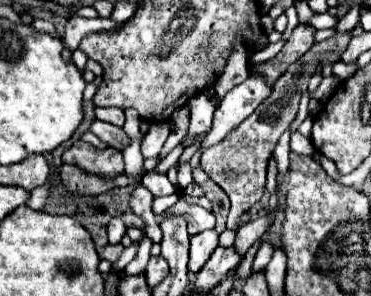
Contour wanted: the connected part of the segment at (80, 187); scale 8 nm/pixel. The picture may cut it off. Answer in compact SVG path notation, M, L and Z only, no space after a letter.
M64 164L62 166L62 182L66 186L68 192L78 192L78 194L102 194L110 188L116 186L128 186L128 184L140 184L142 176L146 174L146 168L142 168L140 176L132 178L126 172L122 172L116 178L106 178L106 176L98 176L92 172L86 172L74 164Z

